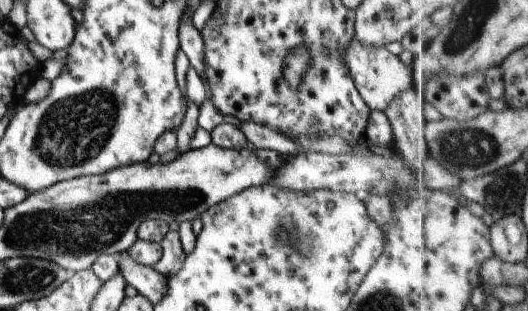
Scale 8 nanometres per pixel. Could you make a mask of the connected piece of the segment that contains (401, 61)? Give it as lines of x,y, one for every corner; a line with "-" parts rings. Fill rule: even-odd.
352,39
349,48
343,54
343,60
345,66
349,68
349,74
353,76
353,82
361,98
365,100
370,110
384,111
395,100
395,96
415,87
412,66
408,58
394,47
365,48
363,44
357,44
357,40

